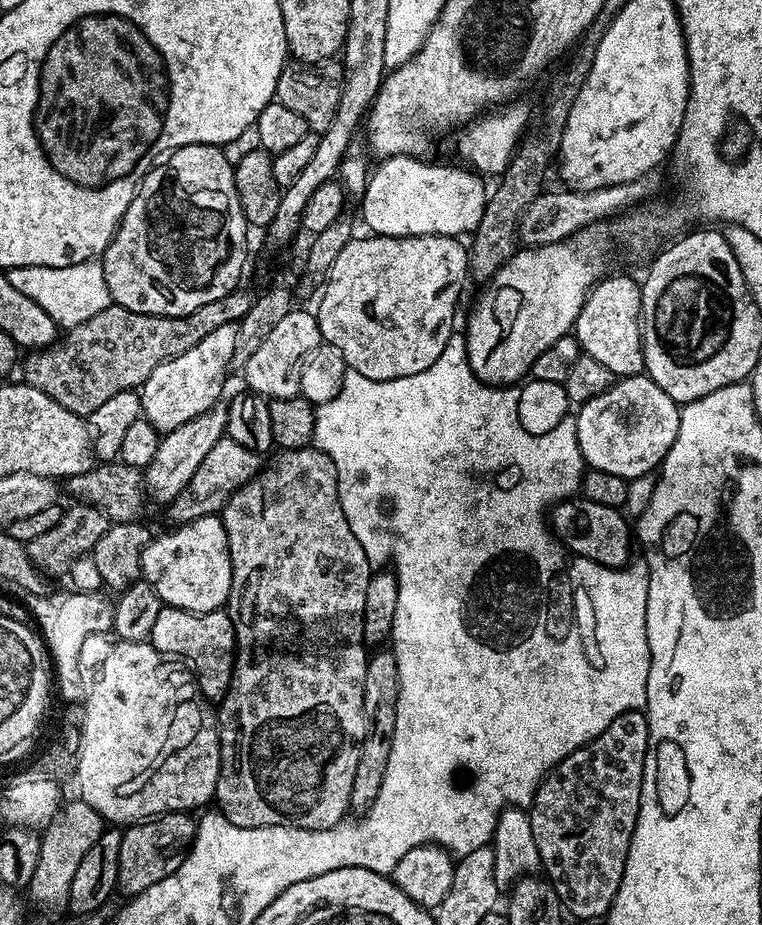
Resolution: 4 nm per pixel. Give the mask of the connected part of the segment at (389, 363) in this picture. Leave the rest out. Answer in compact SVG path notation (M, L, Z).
M375 234L365 235L365 240L354 238L334 258L334 266L328 271L323 281L324 293L320 296L320 309L315 309L314 315L323 343L338 346L342 350L347 367L358 374L366 374L371 380L393 380L394 378L406 378L410 374L418 374L426 370L426 366L434 366L434 361L442 350L446 350L446 342L454 334L452 323L456 320L456 307L460 304L460 291L464 288L464 279L469 279L468 250L455 236L377 236Z

